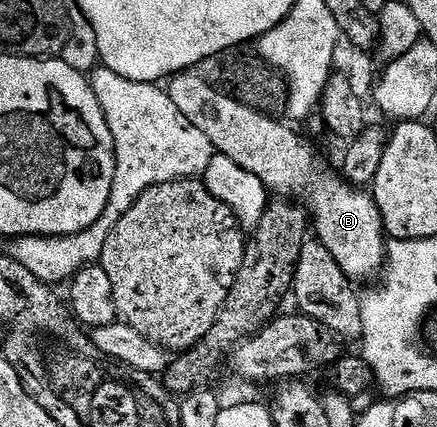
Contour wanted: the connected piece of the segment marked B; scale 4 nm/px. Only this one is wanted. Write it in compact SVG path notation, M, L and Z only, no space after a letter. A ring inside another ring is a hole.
M178 74L172 77L168 81L167 91L171 102L179 106L179 114L183 114L187 122L193 123L197 129L203 130L203 134L207 134L214 153L231 158L235 166L243 166L243 170L255 174L274 197L288 198L300 204L311 221L316 239L331 252L331 258L335 258L343 274L347 274L350 280L360 282L367 279L373 271L376 273L384 265L387 255L387 233L385 224L381 221L381 212L377 209L372 195L350 184L344 175L336 171L329 172L328 166L321 161L320 154L297 133L292 132L288 123L285 125L272 120L264 111L249 108L228 91L220 87L212 88L203 77L193 75L197 74Z

